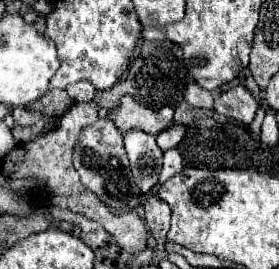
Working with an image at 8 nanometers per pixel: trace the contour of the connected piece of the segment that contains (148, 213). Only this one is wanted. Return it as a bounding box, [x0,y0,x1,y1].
[143,196,171,240]

